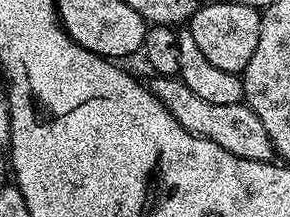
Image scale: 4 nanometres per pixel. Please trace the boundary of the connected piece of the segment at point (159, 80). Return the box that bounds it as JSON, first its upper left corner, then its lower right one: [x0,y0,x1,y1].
[148,76,274,160]

